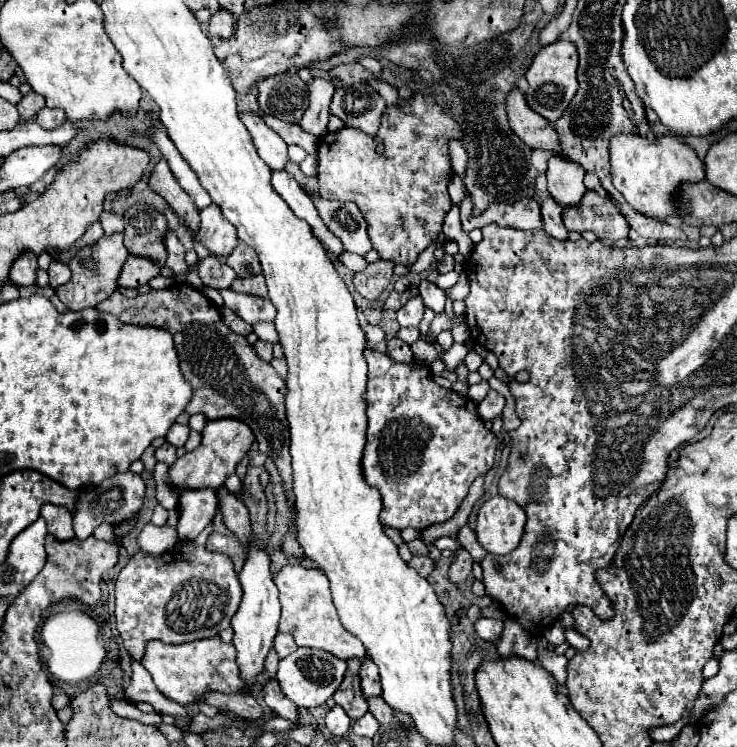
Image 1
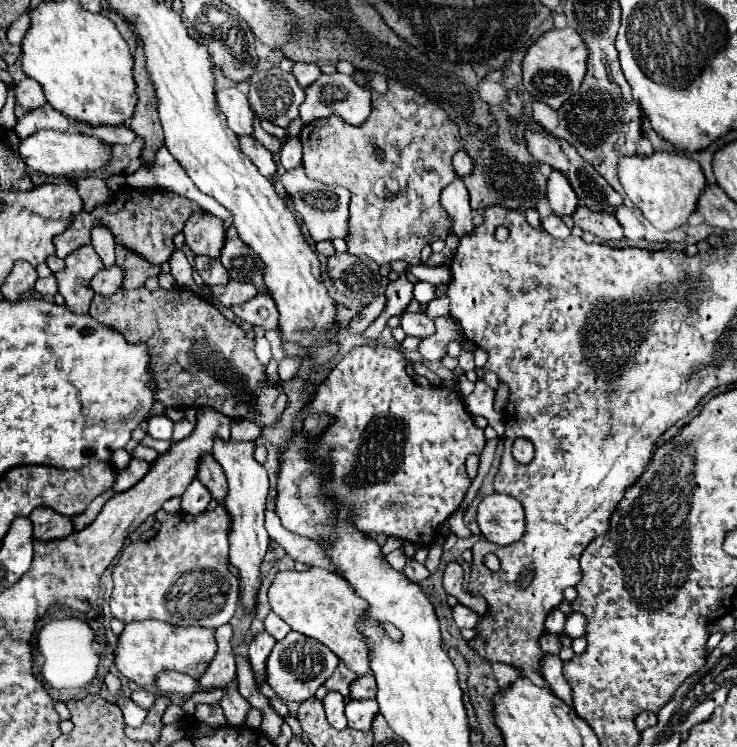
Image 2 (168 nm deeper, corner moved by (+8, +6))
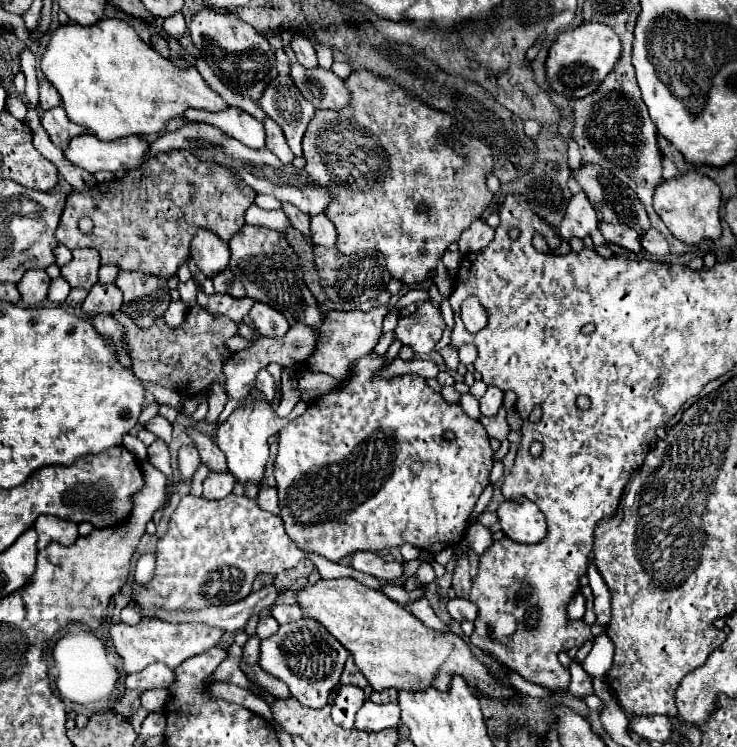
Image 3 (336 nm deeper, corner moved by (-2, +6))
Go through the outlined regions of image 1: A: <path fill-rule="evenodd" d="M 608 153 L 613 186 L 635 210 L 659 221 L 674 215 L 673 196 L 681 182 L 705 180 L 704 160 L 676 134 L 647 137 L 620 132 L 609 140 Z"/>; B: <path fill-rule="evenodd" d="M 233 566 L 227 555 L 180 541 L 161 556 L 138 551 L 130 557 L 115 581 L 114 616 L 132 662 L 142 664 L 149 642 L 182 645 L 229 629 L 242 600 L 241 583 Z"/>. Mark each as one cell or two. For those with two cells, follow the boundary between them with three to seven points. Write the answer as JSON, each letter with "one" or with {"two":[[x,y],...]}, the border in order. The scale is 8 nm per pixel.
{"A":"one","B":"one"}

